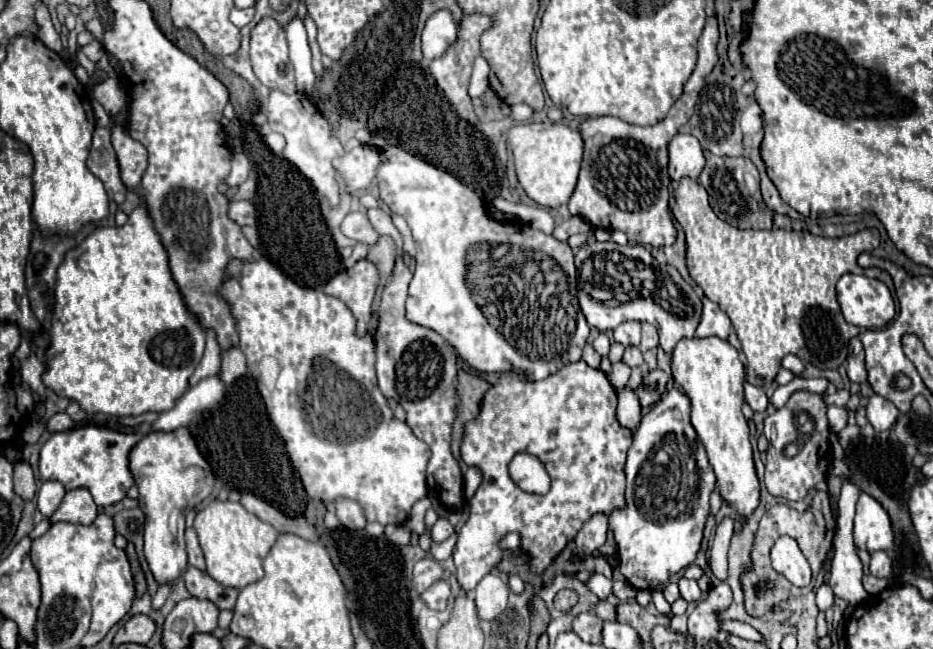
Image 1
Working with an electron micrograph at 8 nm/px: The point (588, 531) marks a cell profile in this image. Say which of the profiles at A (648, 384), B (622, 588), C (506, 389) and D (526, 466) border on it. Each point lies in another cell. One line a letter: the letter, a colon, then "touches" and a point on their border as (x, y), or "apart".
A: apart
B: apart
C: touches (588, 519)
D: apart

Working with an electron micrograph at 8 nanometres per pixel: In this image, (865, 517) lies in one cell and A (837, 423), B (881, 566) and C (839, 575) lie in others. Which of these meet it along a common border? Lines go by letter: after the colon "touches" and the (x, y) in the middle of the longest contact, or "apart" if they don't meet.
A: apart
B: touches (879, 550)
C: touches (853, 522)

